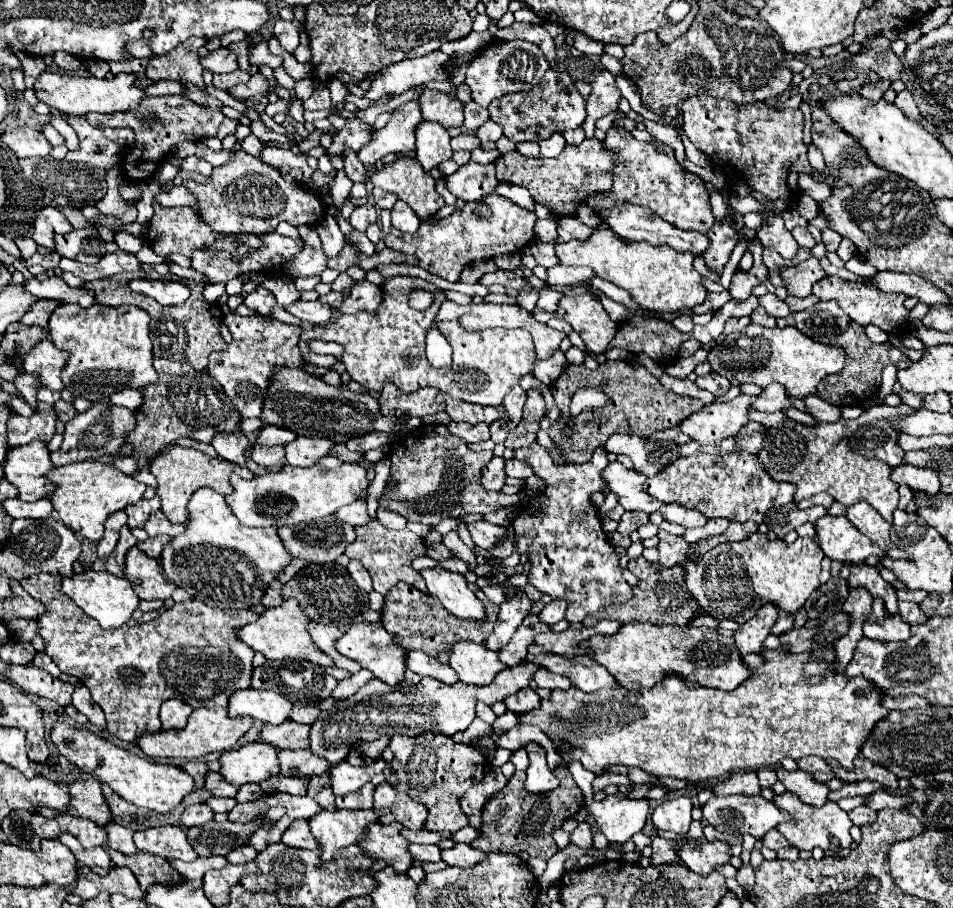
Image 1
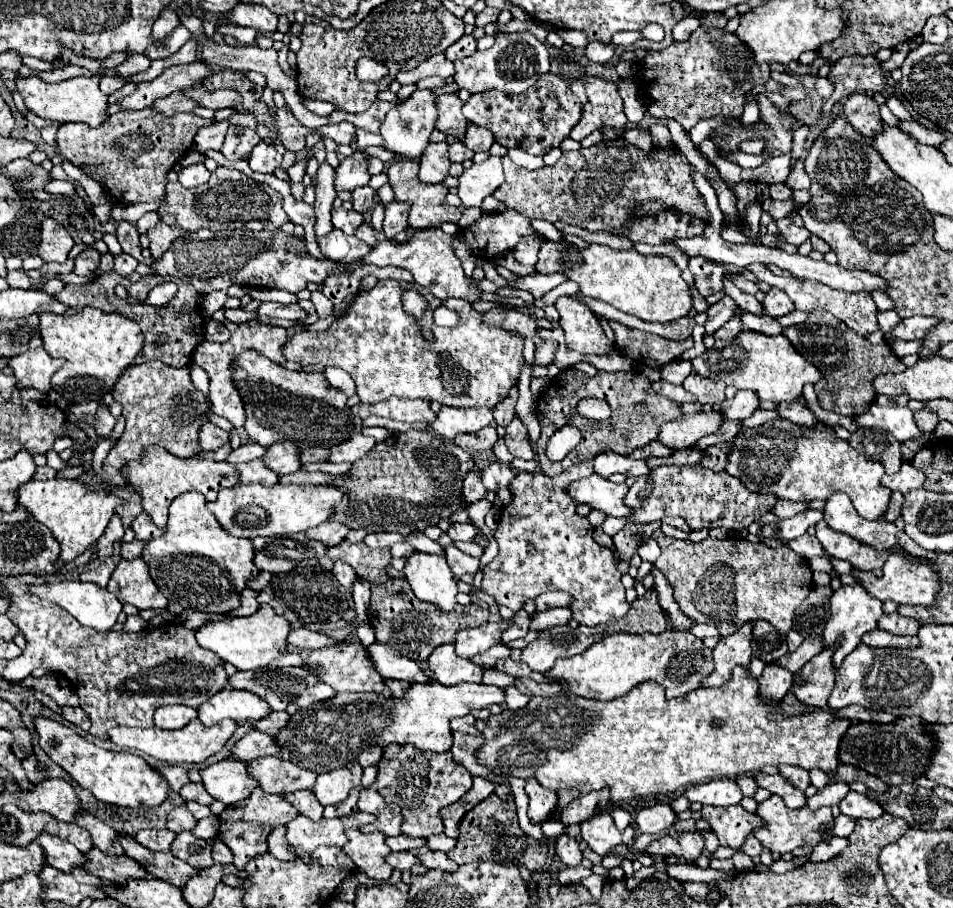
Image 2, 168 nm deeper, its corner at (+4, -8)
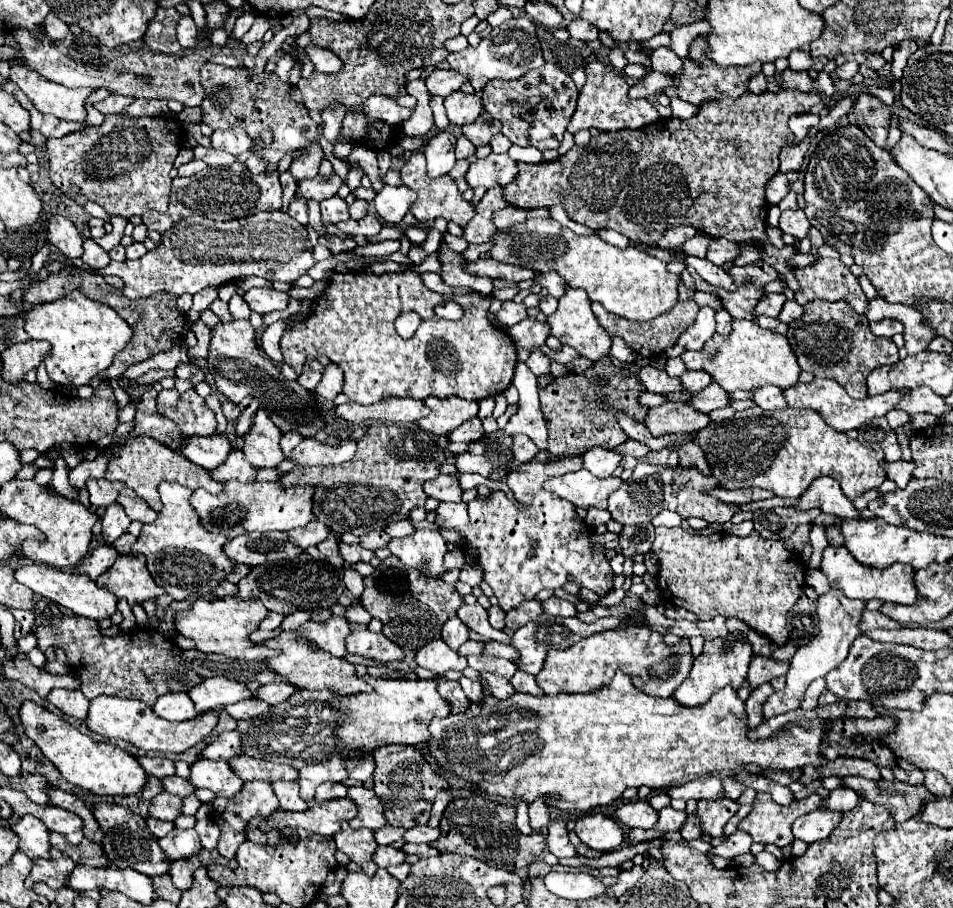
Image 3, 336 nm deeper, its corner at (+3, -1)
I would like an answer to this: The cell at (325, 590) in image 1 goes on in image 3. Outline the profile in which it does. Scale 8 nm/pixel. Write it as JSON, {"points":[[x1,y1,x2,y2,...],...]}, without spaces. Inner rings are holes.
{"points":[[302,553,294,559,282,559,282,561,270,561,264,565,256,565,250,569,250,573,238,581,238,593,236,599,256,599,260,601,268,611,290,615,294,611,314,611,318,607,332,607,336,599,342,595,344,585,340,571,332,567,326,561,314,561,310,555]]}

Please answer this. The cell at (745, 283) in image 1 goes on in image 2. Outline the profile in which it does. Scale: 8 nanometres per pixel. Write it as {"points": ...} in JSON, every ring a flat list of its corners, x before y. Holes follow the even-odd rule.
{"points":[[723,296,717,304,713,304,707,310,707,322,705,322,705,334,713,334,717,328,721,328,727,320,731,320,735,316,735,312,739,310,737,302,731,300,729,296]]}

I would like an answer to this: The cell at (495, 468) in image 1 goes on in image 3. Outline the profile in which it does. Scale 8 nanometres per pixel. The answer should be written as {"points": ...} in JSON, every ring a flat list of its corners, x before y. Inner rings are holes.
{"points":[[438,475,436,479,430,479,424,483,424,493,428,497,434,497,438,501,460,501,462,489,458,485,456,475]]}

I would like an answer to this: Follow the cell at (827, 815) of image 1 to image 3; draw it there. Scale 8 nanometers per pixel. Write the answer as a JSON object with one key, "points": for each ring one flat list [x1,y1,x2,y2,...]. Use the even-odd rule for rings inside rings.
{"points":[[758,793,752,803,752,811,738,823,738,829,746,831,756,843,762,845,768,843,774,843,778,847,790,845,794,841,790,833,790,825,798,817,818,809,820,801,822,797,814,793,806,799,792,801,790,805,778,805,770,801,768,793]]}

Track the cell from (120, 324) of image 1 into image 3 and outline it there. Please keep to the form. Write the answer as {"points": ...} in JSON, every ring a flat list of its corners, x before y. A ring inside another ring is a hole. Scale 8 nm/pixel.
{"points":[[76,289,56,301,34,305,24,313,24,321,30,339,46,339,52,345,44,365,50,379,58,385,88,385,94,375,108,369,114,355,132,339,130,325,112,307,92,301]]}

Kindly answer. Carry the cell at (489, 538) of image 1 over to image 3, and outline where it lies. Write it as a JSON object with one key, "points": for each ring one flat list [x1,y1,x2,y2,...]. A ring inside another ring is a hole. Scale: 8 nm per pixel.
{"points":[[440,503,436,509,436,521,440,529,456,529,468,525,466,503]]}

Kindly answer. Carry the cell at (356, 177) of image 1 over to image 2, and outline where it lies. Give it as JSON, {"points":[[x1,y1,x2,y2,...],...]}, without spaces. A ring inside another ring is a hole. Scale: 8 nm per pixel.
{"points":[[369,186,355,188,351,194,353,194,353,208,357,212,367,212,375,202,375,190,369,188]]}

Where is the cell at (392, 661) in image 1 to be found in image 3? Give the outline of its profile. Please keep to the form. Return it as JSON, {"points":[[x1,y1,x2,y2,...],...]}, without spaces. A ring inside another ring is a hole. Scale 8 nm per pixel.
{"points":[[286,631,280,637,268,639,264,643,272,649,280,649,280,655,272,657,272,659,266,659,266,665,274,673,282,675,286,679,286,683,292,683,300,689,328,689,328,691,334,691,338,695,354,695,354,693,372,689,362,677,356,677,356,671,354,671,352,663,348,663,344,659,338,659,338,657,332,657,326,651,310,651,306,641,294,631]]}

